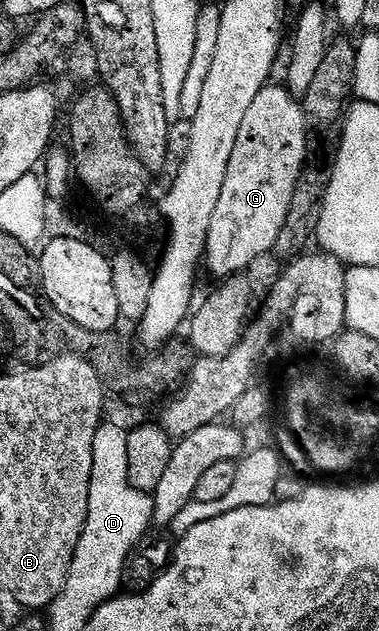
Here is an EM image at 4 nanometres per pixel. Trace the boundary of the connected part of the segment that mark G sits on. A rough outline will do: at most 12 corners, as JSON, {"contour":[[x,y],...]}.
{"contour":[[285,85],[252,100],[212,212],[225,280],[278,245],[306,164]]}

